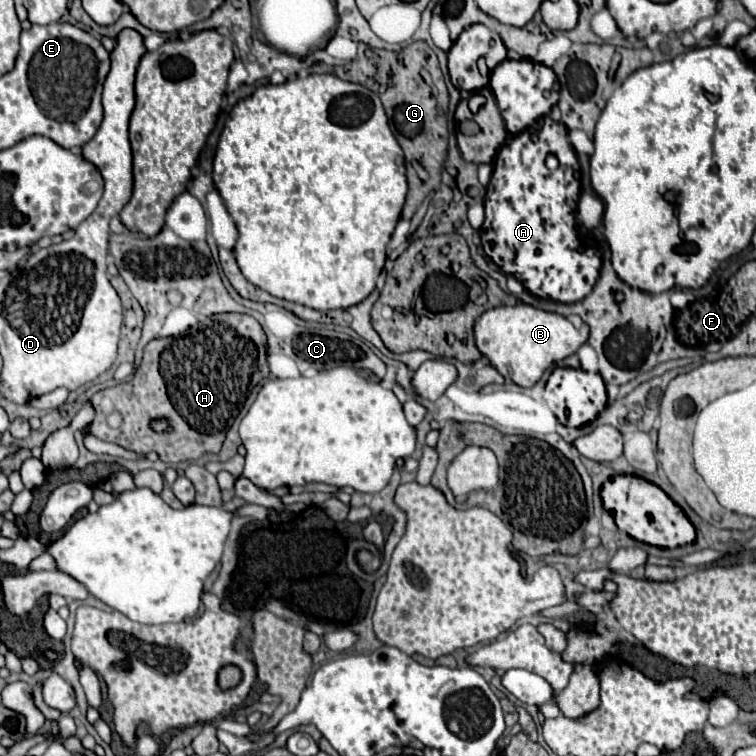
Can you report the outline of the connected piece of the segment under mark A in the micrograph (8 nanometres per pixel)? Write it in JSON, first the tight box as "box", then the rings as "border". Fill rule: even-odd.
{"box":[479,116,601,304],"border":[[[549,116],[541,120],[541,130],[537,134],[537,142],[531,140],[529,130],[517,134],[509,144],[505,144],[495,162],[491,182],[487,186],[485,196],[485,222],[479,230],[481,246],[485,256],[489,256],[499,270],[515,276],[525,290],[533,296],[547,298],[553,302],[571,304],[583,300],[597,282],[601,270],[601,252],[595,246],[585,246],[577,234],[577,200],[579,200],[579,162],[573,154],[573,148],[567,140],[567,128],[561,122],[553,122]],[[547,154],[555,154],[559,160],[557,170],[547,170],[545,158]]]}

